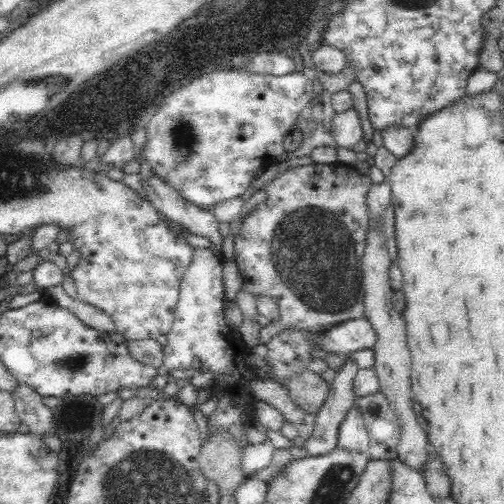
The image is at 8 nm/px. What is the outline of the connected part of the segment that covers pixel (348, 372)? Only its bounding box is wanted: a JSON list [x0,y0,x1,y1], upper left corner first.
[304,356,361,456]

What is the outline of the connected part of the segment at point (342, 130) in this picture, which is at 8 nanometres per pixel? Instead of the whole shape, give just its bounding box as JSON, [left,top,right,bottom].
[331,107,363,150]

